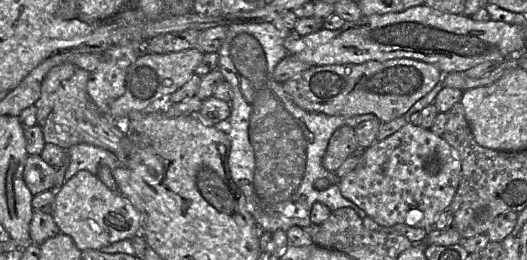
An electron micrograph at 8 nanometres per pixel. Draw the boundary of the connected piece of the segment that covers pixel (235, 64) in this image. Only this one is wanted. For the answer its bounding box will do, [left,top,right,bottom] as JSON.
[217,22,378,232]

